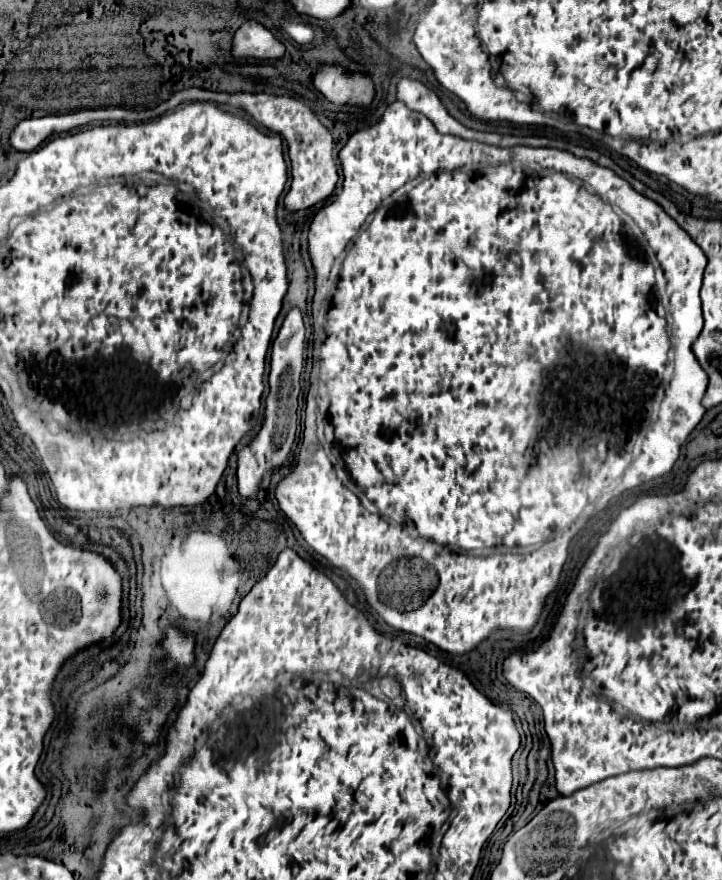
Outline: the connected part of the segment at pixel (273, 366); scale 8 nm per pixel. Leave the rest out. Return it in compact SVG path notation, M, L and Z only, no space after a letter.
M294 308L276 340L272 342L272 354L270 354L270 374L268 374L268 396L266 396L266 408L264 408L264 420L262 426L258 430L258 434L254 436L254 440L250 444L246 444L240 452L238 452L238 490L244 498L256 496L258 486L262 476L268 470L280 468L288 454L290 448L294 444L296 438L296 428L298 428L298 394L300 394L300 372L302 372L302 352L304 352L304 342L306 342L306 330L304 330L304 322L302 322L302 312L298 308Z

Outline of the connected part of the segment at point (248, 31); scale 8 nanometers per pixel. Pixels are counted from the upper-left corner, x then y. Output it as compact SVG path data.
M248 20L234 32L230 52L234 58L278 60L284 56L284 46L268 28Z

